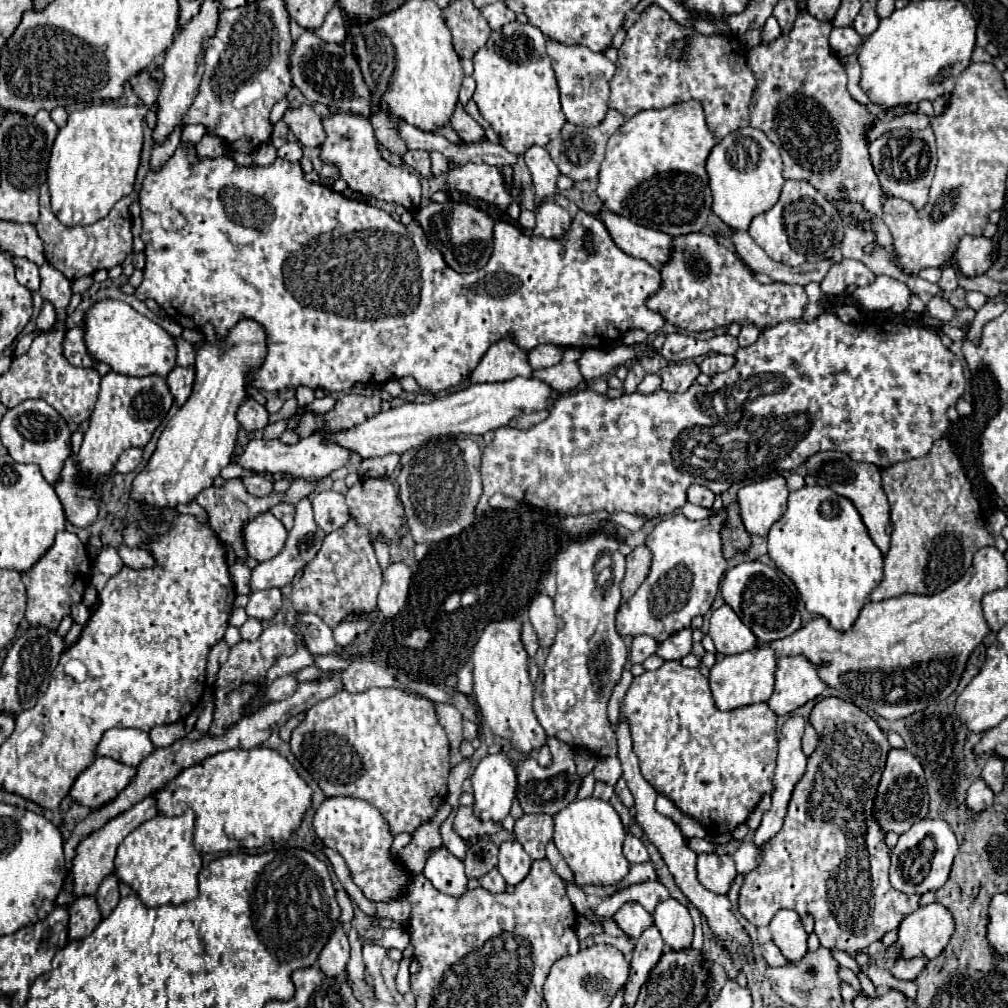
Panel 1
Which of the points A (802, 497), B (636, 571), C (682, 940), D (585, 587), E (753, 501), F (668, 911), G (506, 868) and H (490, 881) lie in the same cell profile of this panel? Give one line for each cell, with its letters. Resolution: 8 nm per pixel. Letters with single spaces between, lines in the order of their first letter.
A
B
C F
D
E
G
H

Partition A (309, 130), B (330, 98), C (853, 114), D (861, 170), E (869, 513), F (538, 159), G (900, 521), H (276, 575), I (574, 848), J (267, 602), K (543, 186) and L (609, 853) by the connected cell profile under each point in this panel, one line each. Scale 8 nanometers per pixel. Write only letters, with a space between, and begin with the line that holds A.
A
B
C D
E
F K
G
H
I L
J

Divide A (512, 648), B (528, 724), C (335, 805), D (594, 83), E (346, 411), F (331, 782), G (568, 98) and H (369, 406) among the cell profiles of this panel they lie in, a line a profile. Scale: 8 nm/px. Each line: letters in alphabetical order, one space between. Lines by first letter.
A B
C
D G
E H
F

